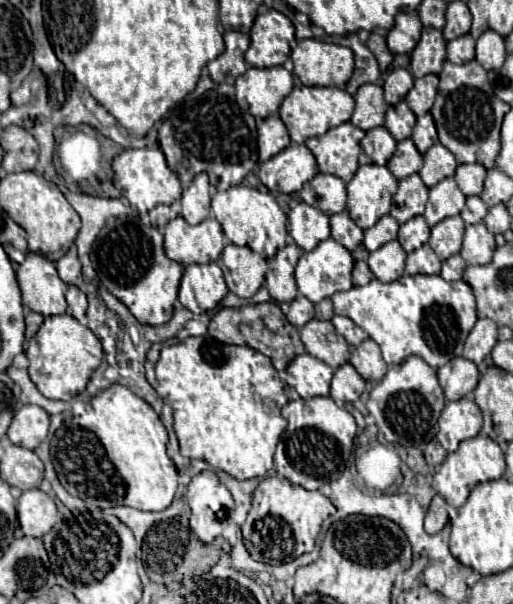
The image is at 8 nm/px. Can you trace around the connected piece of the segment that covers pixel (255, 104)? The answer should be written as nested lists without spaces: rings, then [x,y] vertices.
[[[249,67],[235,81],[239,107],[259,119],[275,113],[291,89],[293,75],[285,67]]]

